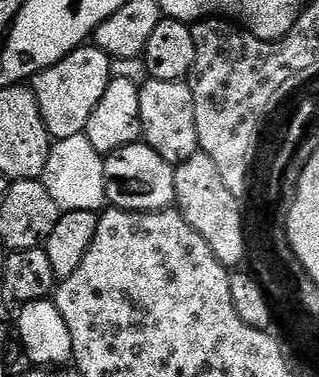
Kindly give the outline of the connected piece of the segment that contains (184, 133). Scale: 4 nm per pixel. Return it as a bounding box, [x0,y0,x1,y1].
[140,78,199,164]

